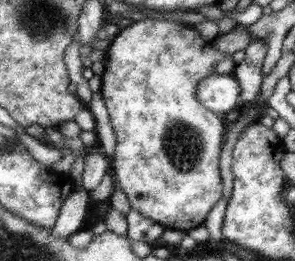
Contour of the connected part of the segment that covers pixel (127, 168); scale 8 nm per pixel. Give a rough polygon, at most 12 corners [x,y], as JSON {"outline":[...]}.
{"outline":[[142,18],[104,52],[109,162],[132,210],[194,229],[224,125],[198,84],[226,56]]}

